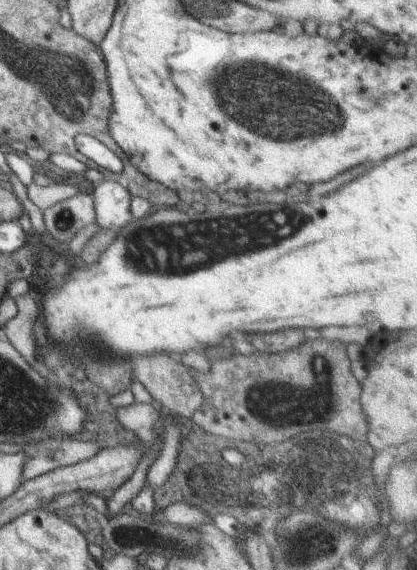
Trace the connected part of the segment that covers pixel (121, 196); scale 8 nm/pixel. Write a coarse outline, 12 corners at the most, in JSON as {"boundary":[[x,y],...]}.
{"boundary":[[103,181],[92,193],[101,229],[132,218],[124,182]]}

